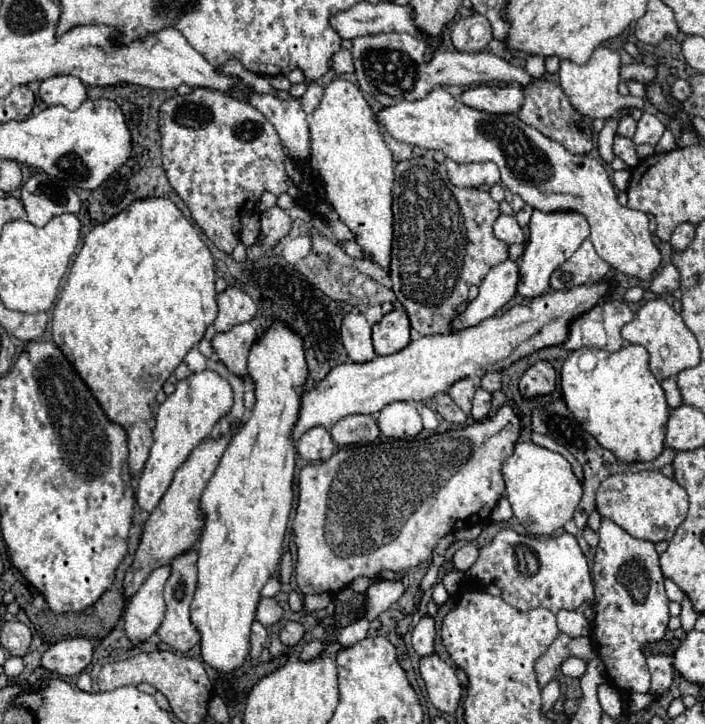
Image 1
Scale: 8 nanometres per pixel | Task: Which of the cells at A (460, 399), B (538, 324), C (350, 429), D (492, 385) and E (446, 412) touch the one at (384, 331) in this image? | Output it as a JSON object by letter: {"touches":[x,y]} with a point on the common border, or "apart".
{"A":"apart","B":{"touches":[401,349]},"C":"apart","D":"apart","E":"apart"}

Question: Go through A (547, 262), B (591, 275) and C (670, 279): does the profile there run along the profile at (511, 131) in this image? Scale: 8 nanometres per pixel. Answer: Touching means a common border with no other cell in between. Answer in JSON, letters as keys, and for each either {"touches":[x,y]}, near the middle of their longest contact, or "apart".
{"A":{"touches":[569,211]},"B":{"touches":[600,255]},"C":{"touches":[656,271]}}

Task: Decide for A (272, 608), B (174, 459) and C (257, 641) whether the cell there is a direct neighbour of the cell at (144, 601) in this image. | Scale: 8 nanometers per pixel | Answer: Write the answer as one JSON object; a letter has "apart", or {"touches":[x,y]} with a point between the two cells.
{"A":"apart","B":"apart","C":"apart"}

